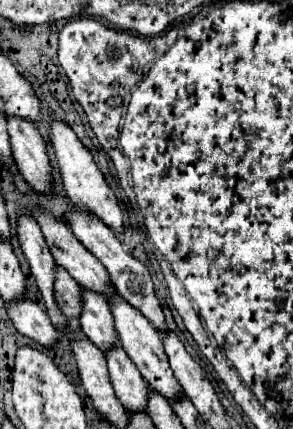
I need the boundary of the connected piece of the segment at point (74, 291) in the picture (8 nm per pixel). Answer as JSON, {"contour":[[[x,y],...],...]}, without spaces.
{"contour":[[[56,266],[54,296],[56,296],[56,304],[58,304],[60,312],[66,318],[78,318],[78,314],[80,314],[80,286],[60,266]]]}

